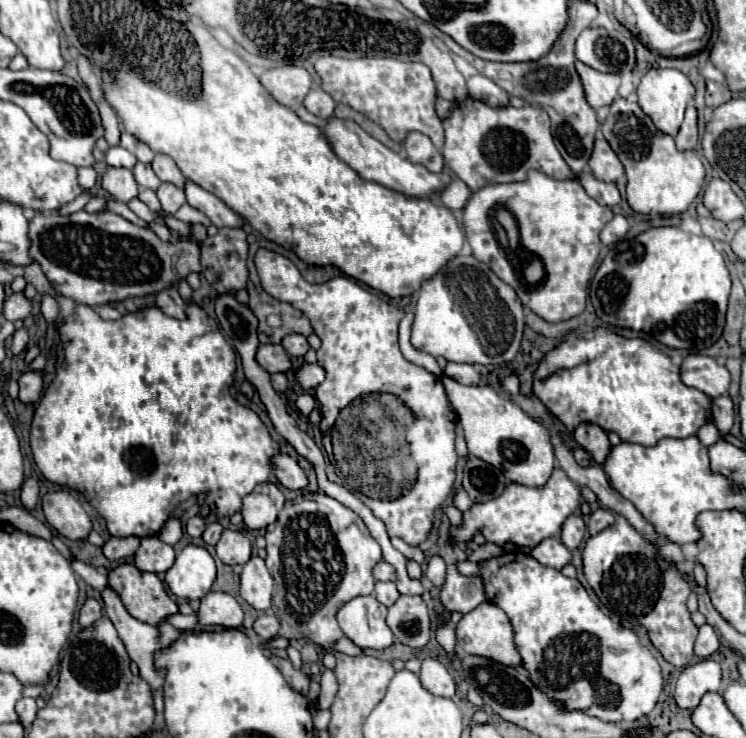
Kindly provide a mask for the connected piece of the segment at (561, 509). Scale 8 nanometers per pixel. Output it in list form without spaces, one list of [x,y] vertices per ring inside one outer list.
[[[555,465],[553,475],[545,483],[545,487],[525,487],[519,483],[509,483],[505,491],[487,503],[473,503],[467,511],[463,511],[463,523],[459,527],[451,525],[449,541],[451,543],[469,543],[477,533],[481,533],[489,543],[503,547],[505,543],[513,543],[517,547],[533,549],[547,537],[559,535],[561,523],[577,509],[581,493],[569,481],[565,471]]]

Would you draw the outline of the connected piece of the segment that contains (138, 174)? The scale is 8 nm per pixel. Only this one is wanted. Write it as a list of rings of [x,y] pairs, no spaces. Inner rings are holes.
[[[133,169],[133,173],[135,173],[135,179],[137,179],[137,183],[139,183],[139,187],[143,187],[143,189],[157,189],[159,185],[161,185],[161,181],[159,179],[155,179],[155,173],[153,173],[153,169]]]

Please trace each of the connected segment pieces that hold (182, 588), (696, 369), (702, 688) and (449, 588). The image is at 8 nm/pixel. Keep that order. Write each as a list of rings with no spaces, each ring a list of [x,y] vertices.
[[[187,545],[165,573],[169,589],[183,599],[201,599],[215,581],[215,561],[205,547]]]
[[[687,355],[681,363],[681,381],[709,395],[711,399],[725,395],[729,389],[729,371],[707,355]]]
[[[711,659],[687,665],[677,679],[675,701],[681,709],[693,709],[709,691],[721,691],[721,667]]]
[[[455,565],[447,567],[447,577],[441,589],[441,605],[445,613],[469,613],[473,607],[487,601],[483,581],[479,577],[461,577]]]

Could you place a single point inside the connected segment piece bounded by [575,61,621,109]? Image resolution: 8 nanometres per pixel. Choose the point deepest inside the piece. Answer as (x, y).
(600, 89)

